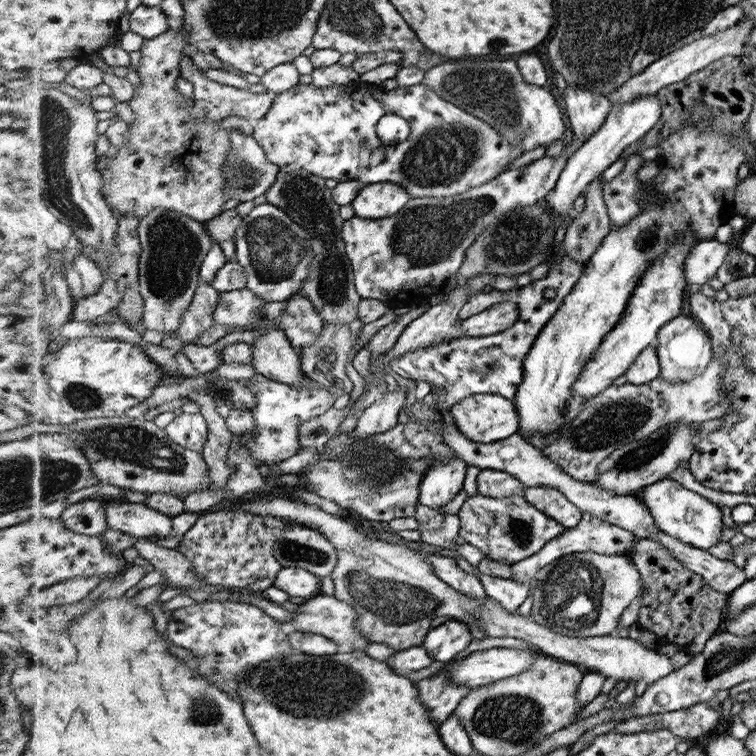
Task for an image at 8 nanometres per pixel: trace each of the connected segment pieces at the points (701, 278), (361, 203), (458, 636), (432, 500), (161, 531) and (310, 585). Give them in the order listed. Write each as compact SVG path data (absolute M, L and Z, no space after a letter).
M715 238L697 242L686 258L687 284L706 284L717 276L728 251L728 245Z
M396 183L366 185L351 202L354 212L360 218L381 219L398 216L411 195Z
M450 619L428 632L424 640L424 648L432 660L448 662L462 652L473 640L467 623Z
M459 459L436 462L436 466L428 469L422 478L420 502L437 509L448 504L463 488L466 469L468 465Z
M111 500L106 505L109 525L134 536L172 536L175 524L164 512L149 508L145 503Z
M283 568L275 578L274 585L287 592L290 597L300 597L304 600L312 599L318 588L322 588L318 575L302 568Z

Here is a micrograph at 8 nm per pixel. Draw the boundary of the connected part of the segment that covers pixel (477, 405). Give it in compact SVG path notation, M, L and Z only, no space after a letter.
M474 394L449 408L455 426L470 441L484 444L503 441L518 432L520 418L516 403L498 394Z

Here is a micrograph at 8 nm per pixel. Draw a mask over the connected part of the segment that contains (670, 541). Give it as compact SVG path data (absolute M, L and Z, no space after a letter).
M662 530L650 539L668 547L668 550L671 550L684 566L695 571L696 574L703 575L707 585L714 590L729 594L747 579L744 569L738 568L733 561L718 559L707 550L686 544Z

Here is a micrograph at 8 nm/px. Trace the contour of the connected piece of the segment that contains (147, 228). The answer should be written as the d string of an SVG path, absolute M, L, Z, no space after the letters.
M155 208L141 220L139 233L143 242L143 257L138 288L146 301L143 325L149 330L176 334L184 322L184 314L194 302L202 283L204 261L216 241L210 234L207 223L163 208Z

